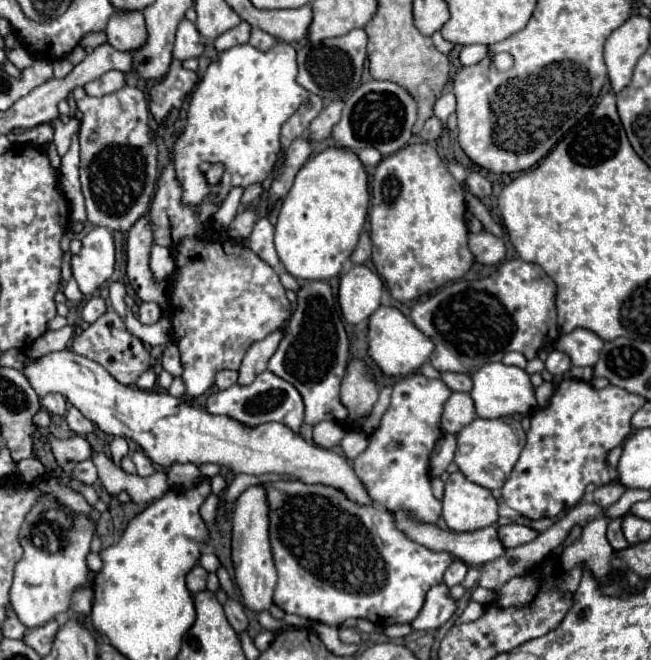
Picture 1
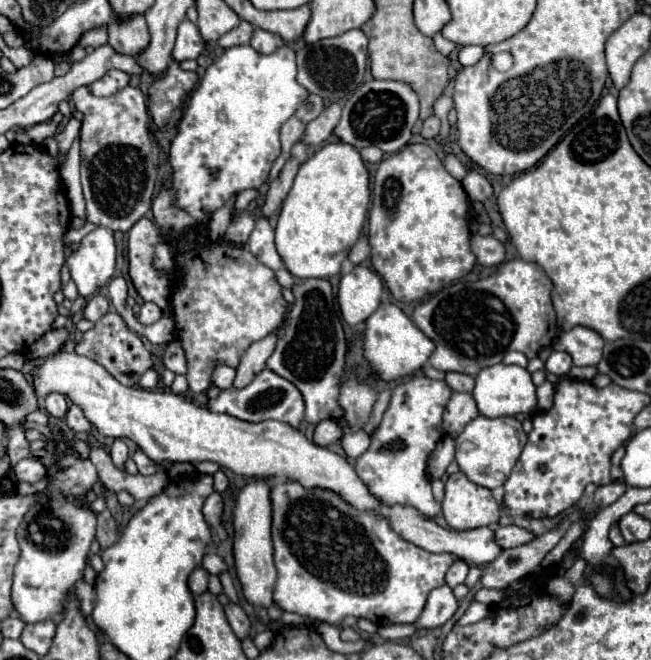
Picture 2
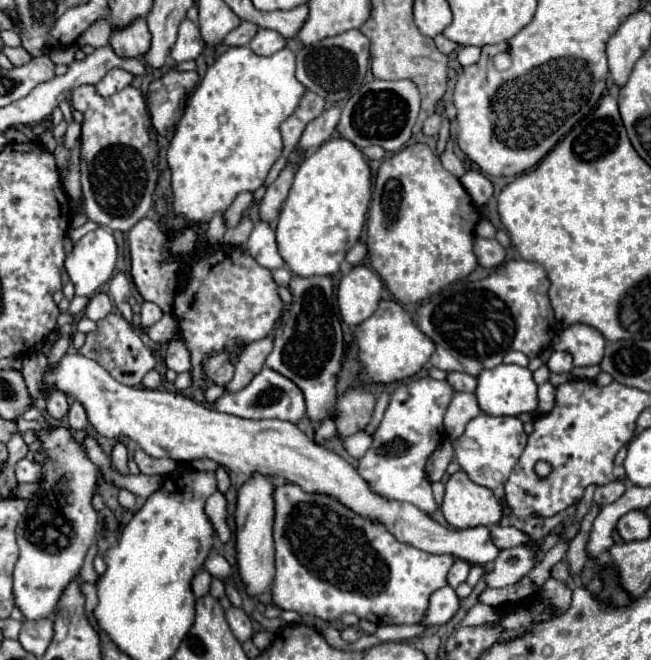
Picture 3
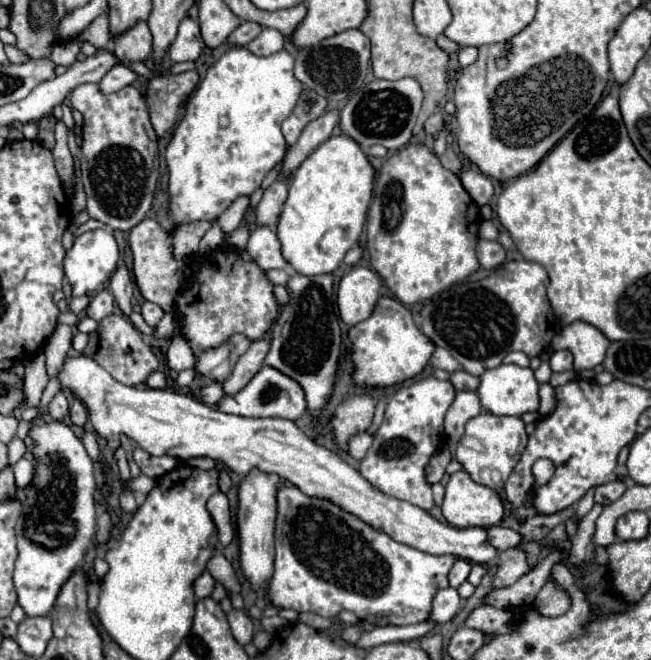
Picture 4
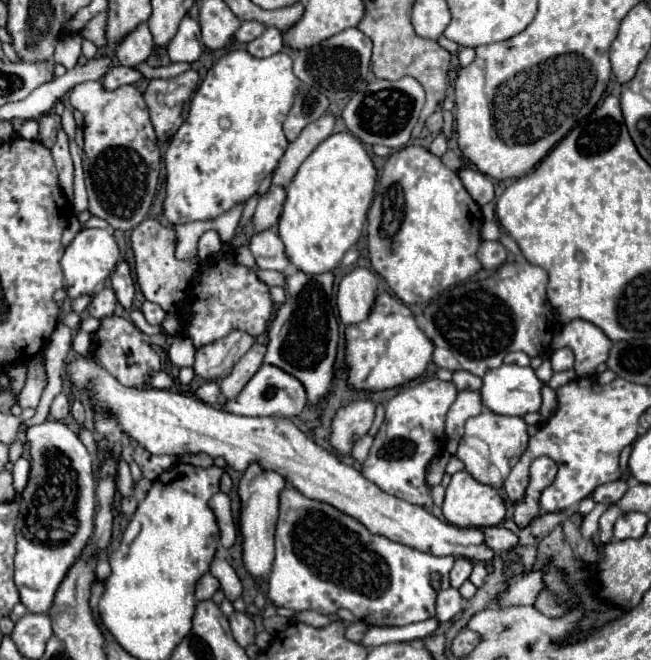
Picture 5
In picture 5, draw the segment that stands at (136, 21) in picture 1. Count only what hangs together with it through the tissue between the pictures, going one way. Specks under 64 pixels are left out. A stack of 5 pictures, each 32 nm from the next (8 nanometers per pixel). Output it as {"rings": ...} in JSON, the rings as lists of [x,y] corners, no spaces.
{"rings":[[[140,24],[134,32],[130,32],[118,46],[116,58],[122,66],[136,68],[138,64],[146,62],[154,50],[154,38],[150,34],[148,24]]]}

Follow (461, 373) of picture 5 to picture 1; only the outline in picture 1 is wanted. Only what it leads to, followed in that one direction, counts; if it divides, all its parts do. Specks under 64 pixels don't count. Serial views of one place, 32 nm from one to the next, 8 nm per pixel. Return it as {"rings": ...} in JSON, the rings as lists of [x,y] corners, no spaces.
{"rings":[[[442,372],[442,380],[452,392],[472,392],[472,378],[468,374]]]}

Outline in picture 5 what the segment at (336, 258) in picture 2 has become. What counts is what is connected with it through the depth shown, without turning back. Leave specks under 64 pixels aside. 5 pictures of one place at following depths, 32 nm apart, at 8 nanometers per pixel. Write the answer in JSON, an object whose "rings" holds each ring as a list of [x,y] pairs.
{"rings":[[[350,132],[330,134],[302,162],[286,188],[286,202],[278,226],[288,258],[298,270],[320,274],[340,264],[344,252],[350,250],[362,234],[366,212],[374,198],[376,176],[376,166],[364,142]]]}

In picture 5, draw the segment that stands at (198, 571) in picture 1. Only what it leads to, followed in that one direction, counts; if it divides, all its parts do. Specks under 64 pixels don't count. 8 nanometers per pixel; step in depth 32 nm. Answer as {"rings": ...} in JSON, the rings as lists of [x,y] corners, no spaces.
{"rings":[[[204,574],[196,584],[196,600],[210,600],[220,590],[220,582],[212,574]]]}

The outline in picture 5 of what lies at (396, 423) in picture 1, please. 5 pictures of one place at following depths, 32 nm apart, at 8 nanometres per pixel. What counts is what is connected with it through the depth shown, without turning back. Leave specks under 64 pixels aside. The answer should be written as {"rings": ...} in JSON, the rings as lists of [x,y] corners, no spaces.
{"rings":[[[426,378],[414,386],[404,386],[388,404],[386,418],[374,438],[362,474],[386,494],[418,506],[432,506],[431,489],[426,484],[426,466],[442,452],[444,420],[456,400],[456,386],[438,378]]]}

